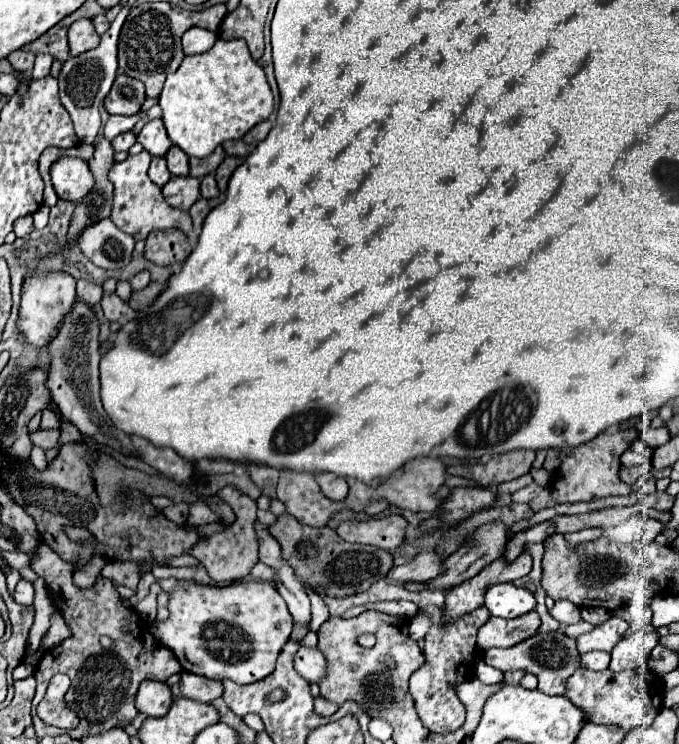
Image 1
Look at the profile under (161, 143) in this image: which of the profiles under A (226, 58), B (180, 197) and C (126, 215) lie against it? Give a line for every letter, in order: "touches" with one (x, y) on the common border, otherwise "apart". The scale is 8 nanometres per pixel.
A: touches (166, 131)
B: apart
C: touches (148, 152)

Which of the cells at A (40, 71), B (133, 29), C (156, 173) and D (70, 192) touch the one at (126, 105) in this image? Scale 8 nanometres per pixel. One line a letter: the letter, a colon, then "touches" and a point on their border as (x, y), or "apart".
A: apart
B: touches (135, 79)
C: apart
D: apart

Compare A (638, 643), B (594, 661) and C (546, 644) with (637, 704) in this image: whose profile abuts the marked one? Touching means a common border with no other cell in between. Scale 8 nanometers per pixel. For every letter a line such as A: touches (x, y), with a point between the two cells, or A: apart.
A: touches (617, 671)
B: touches (593, 670)
C: touches (567, 680)

